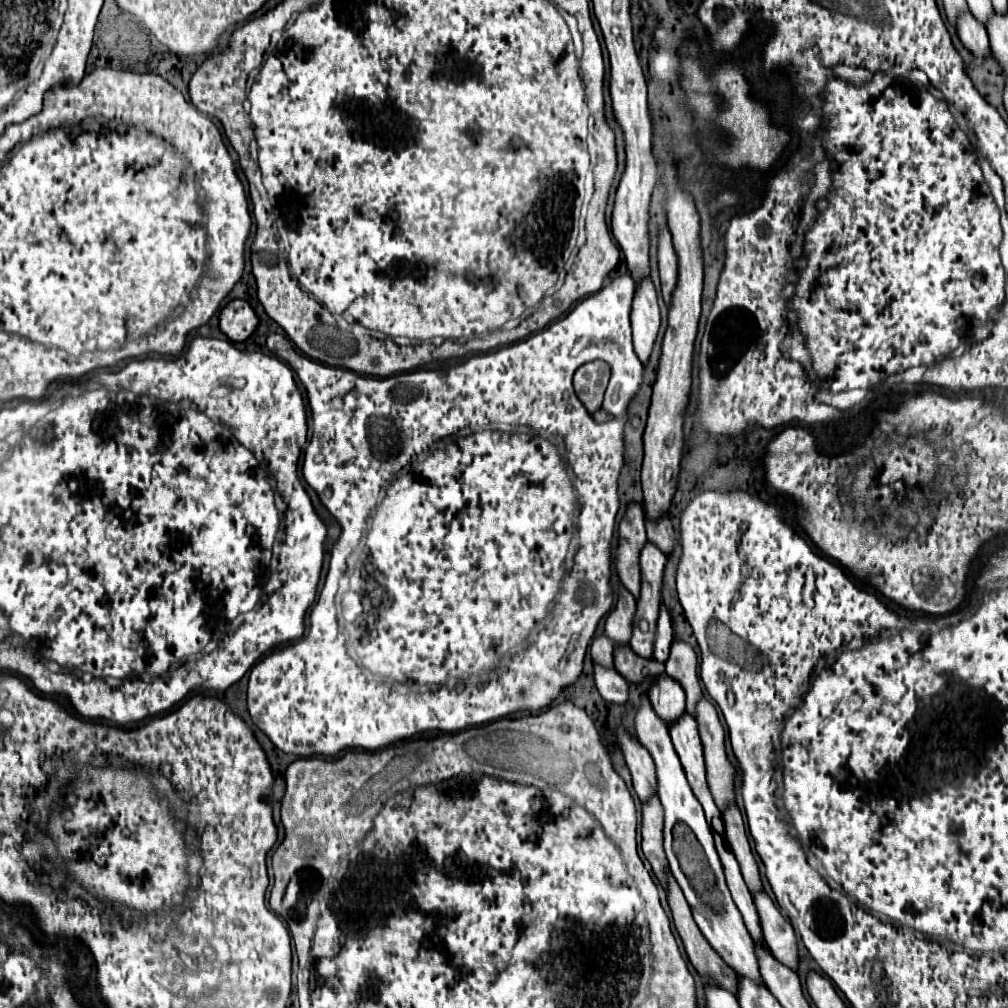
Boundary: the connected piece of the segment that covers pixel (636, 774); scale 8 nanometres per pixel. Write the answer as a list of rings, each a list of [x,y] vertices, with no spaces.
[[[623,728],[615,732],[617,742],[625,754],[627,766],[633,776],[633,788],[641,802],[651,800],[651,796],[657,796],[655,792],[655,764],[651,760],[651,754],[635,740],[631,738]]]

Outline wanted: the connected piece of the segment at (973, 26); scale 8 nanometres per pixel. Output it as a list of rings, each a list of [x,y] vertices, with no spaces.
[[[967,12],[961,20],[959,20],[959,40],[963,42],[963,46],[977,58],[987,58],[989,52],[989,36],[985,32],[985,28],[979,26],[979,22],[973,18],[971,12]]]

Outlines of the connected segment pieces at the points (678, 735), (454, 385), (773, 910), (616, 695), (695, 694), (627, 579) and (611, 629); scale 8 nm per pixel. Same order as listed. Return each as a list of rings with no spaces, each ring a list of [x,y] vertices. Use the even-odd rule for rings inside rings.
[[[689,714],[681,716],[675,724],[671,724],[669,734],[671,734],[671,740],[673,740],[675,752],[679,754],[681,764],[685,768],[687,780],[693,788],[693,794],[701,802],[701,806],[705,810],[705,816],[707,816],[707,822],[711,824],[715,818],[721,818],[721,812],[715,806],[713,796],[711,796],[709,786],[707,786],[705,764],[703,764],[703,744],[699,740],[695,718],[691,718]]]
[[[621,274],[619,278],[615,278],[611,284],[607,284],[605,288],[601,288],[599,292],[595,292],[593,296],[589,296],[589,298],[585,298],[583,302],[579,302],[565,318],[561,318],[561,320],[557,320],[557,322],[553,322],[549,328],[545,328],[545,330],[541,330],[541,332],[537,332],[537,334],[533,334],[533,336],[529,336],[527,340],[521,340],[521,342],[515,342],[515,344],[511,344],[511,346],[505,346],[505,348],[499,348],[497,352],[487,352],[487,354],[475,354],[475,356],[471,356],[469,360],[465,360],[463,364],[453,364],[453,366],[449,366],[449,370],[447,368],[435,368],[435,370],[413,370],[413,372],[401,372],[401,374],[393,374],[393,376],[387,376],[387,378],[371,378],[371,376],[361,376],[361,374],[355,374],[355,372],[351,372],[351,370],[341,370],[341,368],[329,368],[329,366],[323,366],[323,364],[319,364],[319,362],[315,362],[315,360],[311,360],[309,356],[305,356],[305,354],[297,354],[295,352],[295,348],[293,348],[293,344],[291,344],[291,340],[287,340],[285,336],[281,336],[281,334],[269,334],[269,338],[267,338],[267,348],[279,358],[279,360],[283,360],[283,362],[287,362],[289,366],[291,366],[291,370],[299,376],[299,380],[301,380],[301,384],[305,386],[305,392],[307,392],[307,402],[309,402],[309,408],[311,408],[311,420],[313,420],[313,436],[311,436],[311,442],[305,446],[305,454],[303,454],[303,468],[301,468],[301,472],[303,472],[303,478],[305,478],[305,482],[317,492],[317,496],[319,496],[319,500],[321,500],[321,504],[337,518],[337,522],[339,522],[339,526],[341,526],[341,536],[337,538],[337,542],[333,544],[333,550],[331,550],[331,560],[329,560],[329,572],[327,572],[327,578],[325,578],[325,584],[323,584],[323,590],[321,590],[321,594],[319,594],[319,598],[317,598],[317,602],[313,604],[313,608],[311,608],[311,614],[309,614],[309,628],[307,628],[307,634],[301,638],[301,640],[297,640],[297,642],[293,642],[293,644],[289,644],[289,646],[285,646],[285,648],[281,648],[281,650],[275,650],[275,652],[271,652],[269,656],[265,656],[261,662],[257,662],[253,668],[251,668],[251,672],[249,672],[249,692],[247,692],[247,706],[249,706],[249,714],[251,714],[251,720],[271,738],[271,742],[279,748],[279,750],[283,750],[283,752],[287,752],[287,754],[295,754],[295,756],[337,756],[341,750],[353,750],[353,748],[363,748],[363,750],[379,750],[379,748],[385,748],[385,746],[391,746],[391,744],[395,744],[395,742],[401,742],[401,740],[409,740],[409,738],[413,738],[415,734],[421,734],[421,732],[429,732],[429,730],[441,730],[441,732],[459,732],[459,730],[465,730],[465,728],[469,728],[469,726],[477,726],[477,724],[485,724],[485,722],[491,722],[491,720],[497,720],[497,718],[503,718],[503,716],[507,716],[507,714],[513,714],[513,712],[523,712],[523,710],[543,710],[543,708],[549,708],[551,704],[553,704],[553,700],[567,688],[567,686],[571,686],[571,684],[575,684],[577,680],[579,680],[579,676],[581,676],[581,672],[583,672],[583,660],[585,660],[585,654],[587,654],[587,648],[589,648],[589,644],[591,644],[591,640],[593,640],[593,636],[595,636],[595,630],[597,630],[597,624],[599,624],[599,620],[603,618],[603,608],[611,608],[613,606],[613,590],[611,590],[611,540],[613,540],[613,534],[615,534],[615,518],[617,518],[617,510],[619,510],[619,494],[617,494],[617,482],[619,482],[619,474],[621,474],[621,468],[625,466],[625,442],[623,442],[623,426],[625,426],[625,418],[627,418],[627,410],[629,410],[629,404],[631,404],[631,400],[637,396],[637,392],[639,392],[639,388],[641,388],[641,384],[643,384],[643,364],[639,362],[639,358],[635,356],[635,352],[633,352],[633,344],[631,344],[631,324],[629,324],[629,314],[631,314],[631,300],[633,300],[633,292],[635,292],[635,282],[633,282],[633,278],[629,276],[629,274]],[[593,360],[605,360],[605,362],[609,362],[611,364],[611,382],[609,382],[609,388],[607,388],[607,392],[605,392],[605,400],[603,400],[603,408],[609,412],[609,414],[613,414],[613,420],[609,420],[609,422],[605,422],[605,424],[597,424],[593,418],[591,418],[591,414],[587,412],[587,408],[581,404],[581,400],[575,396],[575,390],[573,390],[573,374],[575,374],[575,370],[579,368],[579,366],[583,366],[585,362],[593,362]],[[511,372],[537,372],[537,378],[535,378],[535,374],[533,376],[529,376],[529,374],[519,374],[521,378],[511,378]],[[337,400],[343,400],[343,406],[335,406],[335,402]],[[463,428],[467,428],[471,434],[465,434],[463,432]],[[443,438],[451,438],[451,442],[445,446],[445,448],[435,448],[423,462],[417,462],[417,464],[411,464],[421,452],[427,452],[427,450],[431,450],[433,448],[433,444],[435,442],[439,442],[439,440],[443,440]],[[551,440],[559,445],[561,445],[565,451],[565,457],[569,460],[569,466],[573,468],[573,474],[575,474],[575,480],[573,480],[573,484],[571,484],[571,478],[569,478],[569,474],[567,474],[567,470],[565,470],[565,466],[567,466],[567,460],[559,454],[559,450],[557,450],[557,446],[551,442]],[[573,486],[575,486],[575,490],[577,490],[577,494],[579,494],[579,504],[581,504],[581,512],[579,512],[579,538],[581,538],[581,546],[579,546],[579,552],[577,552],[577,556],[575,556],[575,566],[571,568],[571,572],[565,576],[565,558],[567,558],[567,550],[569,550],[569,542],[571,542],[571,538],[573,538],[573,514],[575,514],[575,508],[577,508],[577,496],[575,496],[575,490],[573,490]],[[373,560],[373,564],[375,564],[375,592],[371,592],[371,588],[361,588],[361,592],[363,592],[363,596],[367,596],[365,600],[369,600],[369,604],[367,604],[367,608],[369,608],[369,629],[364,628],[365,631],[359,632],[359,644],[353,644],[355,642],[355,638],[351,638],[351,624],[355,622],[356,618],[356,597],[361,598],[361,593],[358,592],[358,575],[365,574],[367,572],[367,561]],[[377,594],[383,594],[383,600],[379,600],[379,608],[383,608],[383,611],[379,610],[379,618],[375,620],[375,600],[377,600]],[[553,610],[553,620],[547,621],[545,626],[543,627],[543,620],[547,618],[547,614]],[[373,633],[373,637],[370,637],[371,644],[369,645],[360,645],[361,639],[364,634]]]
[[[767,894],[755,896],[755,906],[761,918],[765,940],[771,948],[771,954],[781,962],[791,966],[797,972],[799,968],[799,952],[797,952],[797,936],[793,926],[781,916],[777,906],[771,902]]]
[[[595,664],[595,686],[599,694],[611,704],[625,704],[629,698],[627,680],[613,668],[603,668]]]
[[[675,640],[671,644],[671,654],[669,654],[669,660],[665,662],[665,666],[667,666],[665,668],[667,676],[683,686],[683,690],[687,694],[687,712],[691,716],[695,716],[697,702],[703,698],[699,672],[697,672],[699,662],[697,662],[695,650],[689,644]]]
[[[631,504],[619,524],[619,548],[617,548],[617,572],[623,586],[639,598],[639,550],[647,544],[643,508]]]
[[[621,588],[617,606],[609,612],[605,622],[605,634],[613,644],[627,646],[627,640],[631,640],[631,616],[635,616],[635,598]]]

